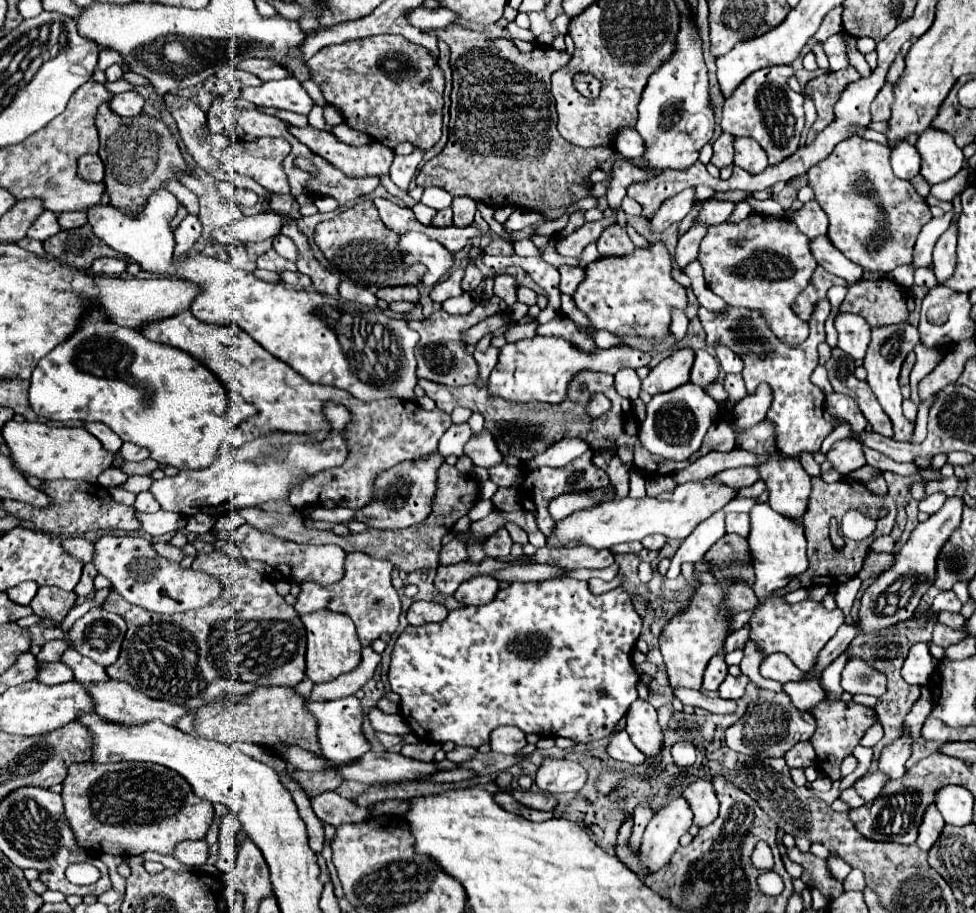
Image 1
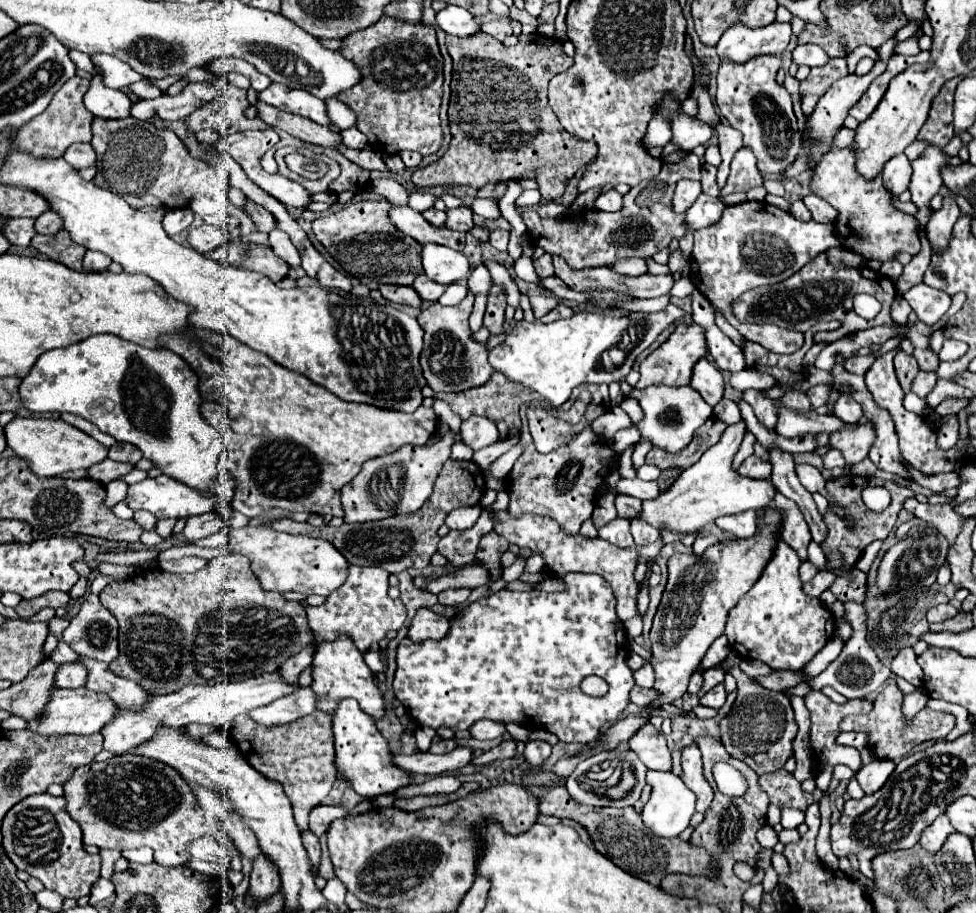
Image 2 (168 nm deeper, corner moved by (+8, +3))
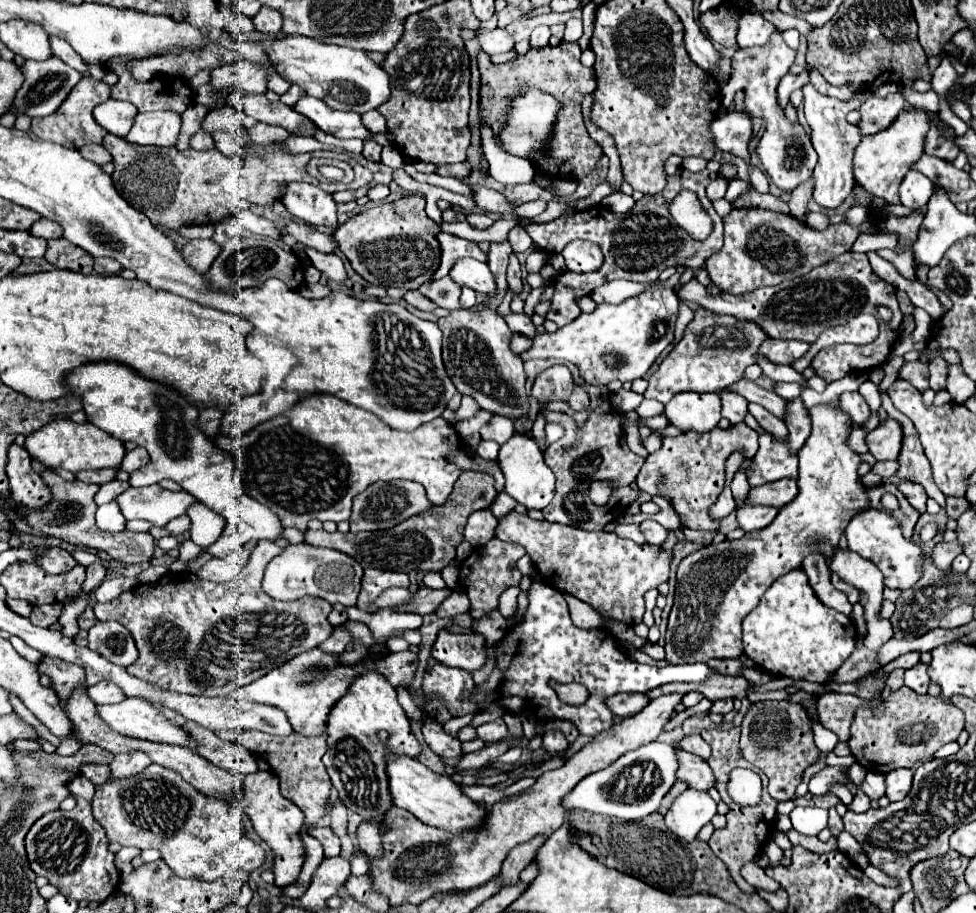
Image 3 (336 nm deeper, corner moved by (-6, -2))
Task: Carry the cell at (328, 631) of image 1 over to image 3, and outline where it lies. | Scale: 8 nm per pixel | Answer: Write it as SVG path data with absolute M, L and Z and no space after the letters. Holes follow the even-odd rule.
M367 670L351 684L347 696L333 706L327 724L327 752L323 756L323 764L341 802L363 820L383 818L389 808L393 808L387 784L389 754L417 758L421 754L421 744L411 734L411 724L397 700L395 688L391 688L379 672ZM381 730L389 732L387 742L377 736Z

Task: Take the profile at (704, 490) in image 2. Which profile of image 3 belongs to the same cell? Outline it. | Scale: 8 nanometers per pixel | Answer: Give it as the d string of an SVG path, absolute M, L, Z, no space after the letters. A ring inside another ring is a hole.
M783 480L783 482L771 482L751 488L749 496L745 502L755 502L755 504L767 504L775 508L783 508L797 496L797 480Z

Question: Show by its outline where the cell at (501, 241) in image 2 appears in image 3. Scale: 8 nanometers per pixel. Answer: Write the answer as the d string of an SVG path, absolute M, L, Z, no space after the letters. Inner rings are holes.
M515 226L509 232L509 242L511 242L513 252L527 252L533 246L533 240L531 240L531 236L527 236L523 226Z

